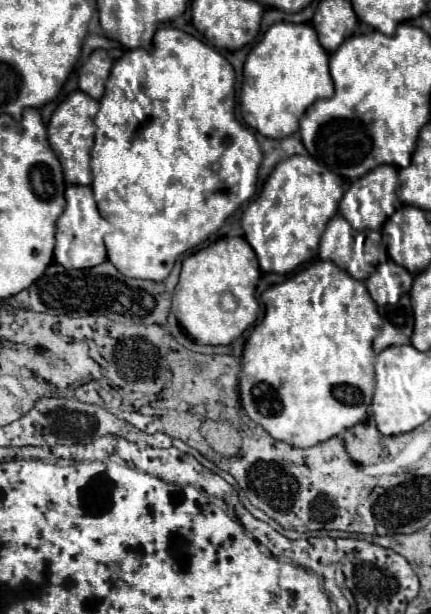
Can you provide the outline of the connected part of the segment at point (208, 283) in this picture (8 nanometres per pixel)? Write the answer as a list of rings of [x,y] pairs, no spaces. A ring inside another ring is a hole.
[[[223,237],[215,243],[211,243],[205,249],[199,249],[191,255],[187,255],[183,259],[183,267],[181,267],[181,277],[179,283],[173,291],[173,313],[177,317],[177,321],[181,323],[181,327],[185,329],[185,333],[195,339],[197,343],[203,345],[229,345],[233,343],[249,325],[255,323],[257,319],[257,309],[259,303],[255,299],[255,287],[257,281],[261,277],[261,269],[257,263],[257,255],[253,255],[253,249],[249,247],[249,243],[245,243],[243,237]],[[223,293],[231,293],[237,301],[237,307],[233,311],[223,311],[221,309],[221,295]]]

